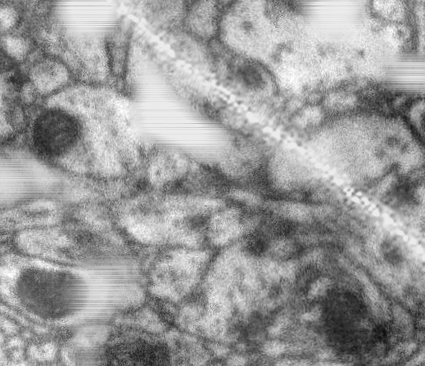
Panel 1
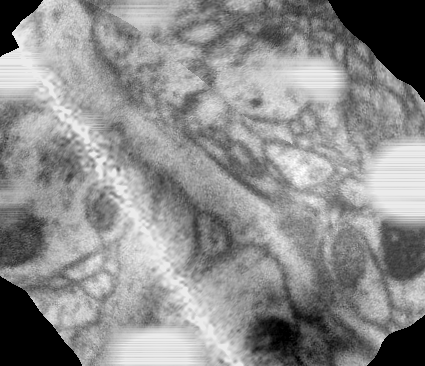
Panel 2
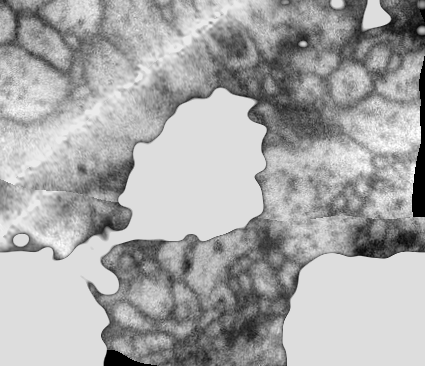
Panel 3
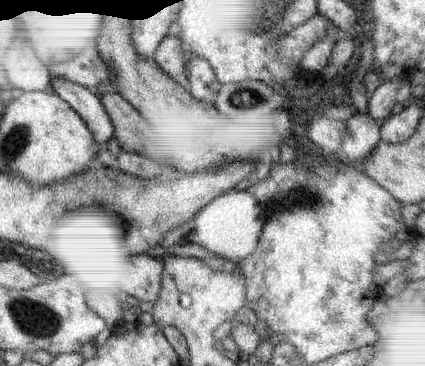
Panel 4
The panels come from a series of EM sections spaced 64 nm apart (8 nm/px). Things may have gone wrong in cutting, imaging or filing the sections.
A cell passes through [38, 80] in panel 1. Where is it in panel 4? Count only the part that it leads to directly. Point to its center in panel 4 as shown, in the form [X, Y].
[30, 75]

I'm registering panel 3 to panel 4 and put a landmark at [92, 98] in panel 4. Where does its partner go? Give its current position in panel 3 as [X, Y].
[60, 42]

